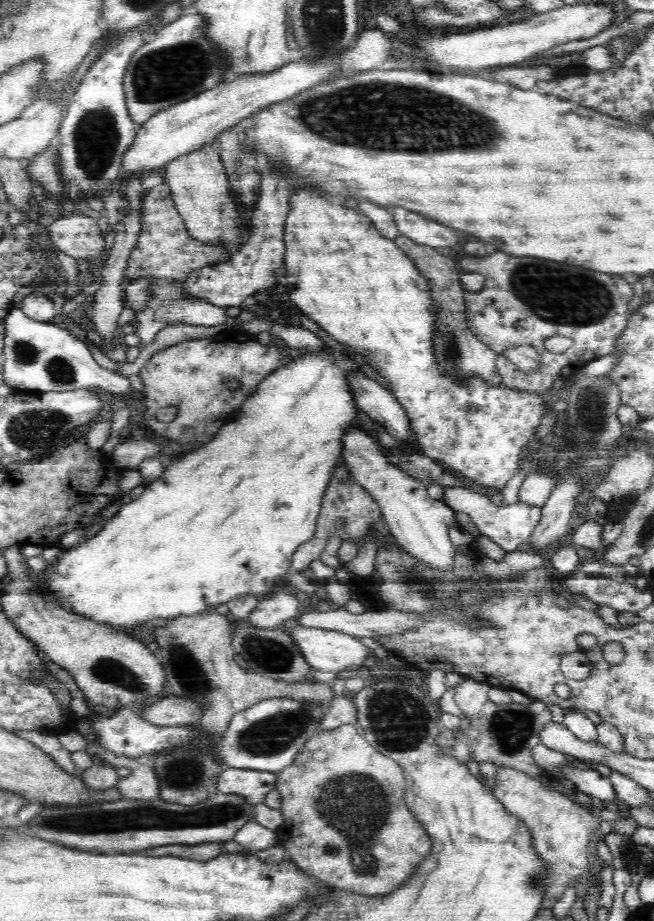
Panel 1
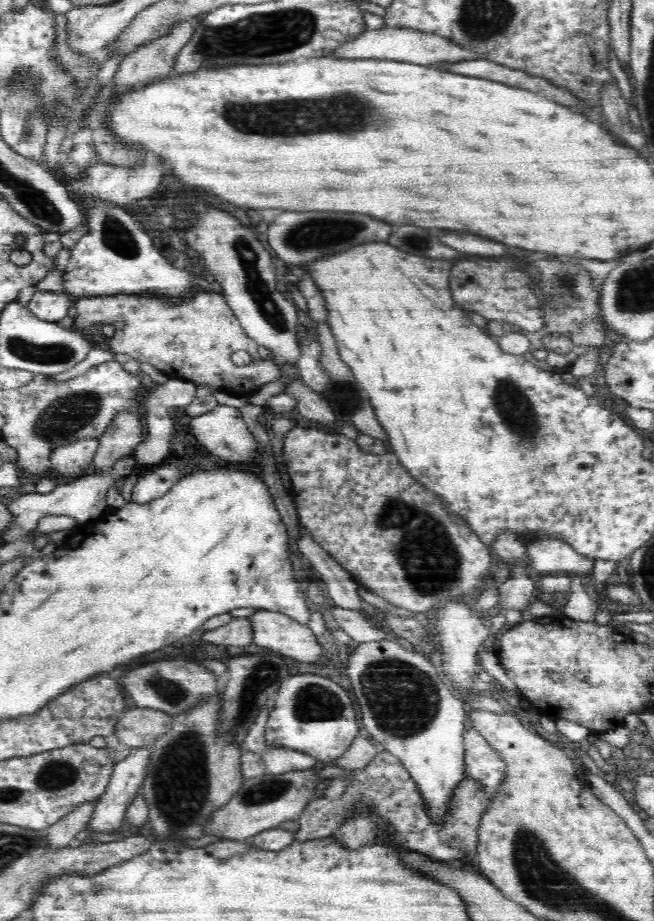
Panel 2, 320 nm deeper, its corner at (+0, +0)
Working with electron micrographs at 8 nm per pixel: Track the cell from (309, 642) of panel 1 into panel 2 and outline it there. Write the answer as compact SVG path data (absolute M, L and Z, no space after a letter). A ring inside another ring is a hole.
M258 609L249 619L253 623L252 648L278 652L300 662L322 658L321 644L305 623L266 609Z

